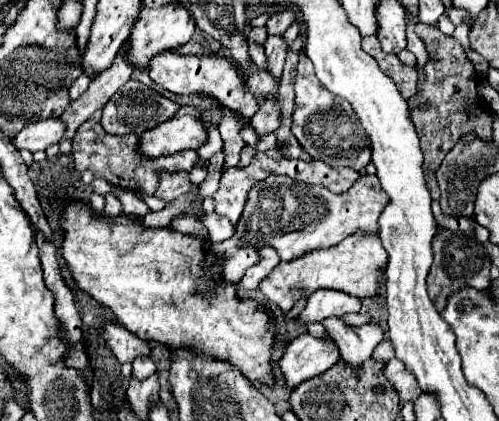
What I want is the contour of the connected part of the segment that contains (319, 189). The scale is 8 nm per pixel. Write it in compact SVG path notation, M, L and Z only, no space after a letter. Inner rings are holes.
M272 175L252 185L246 197L246 205L236 233L220 243L212 243L202 267L220 275L222 283L236 285L246 269L260 261L260 249L272 247L278 251L280 261L292 261L316 249L330 249L344 237L364 231L368 235L378 233L378 217L386 205L386 193L380 189L376 175L364 175L356 185L336 195L322 185L308 185L304 181L292 181L284 175Z

